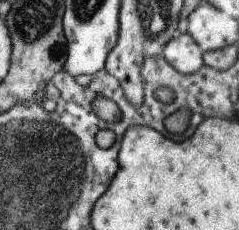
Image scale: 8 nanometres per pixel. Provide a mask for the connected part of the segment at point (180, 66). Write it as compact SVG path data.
M179 33L168 41L161 54L179 73L189 76L200 73L205 67L204 51L189 33Z

